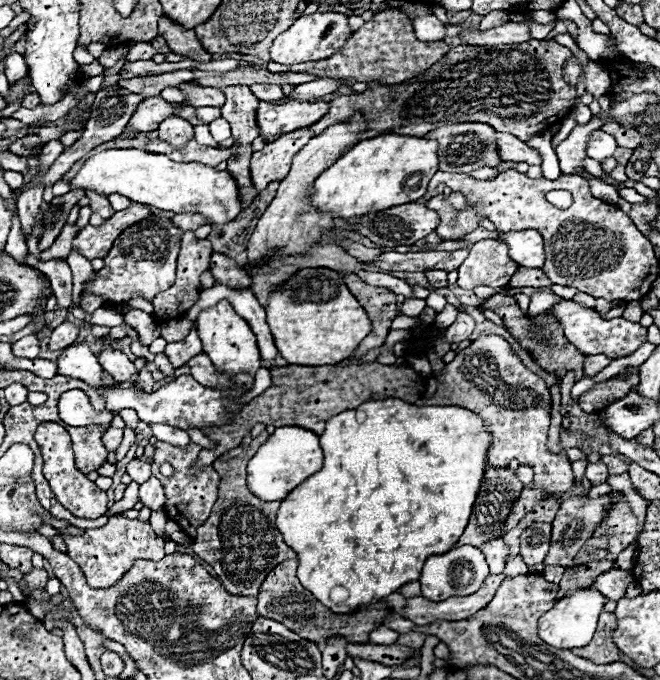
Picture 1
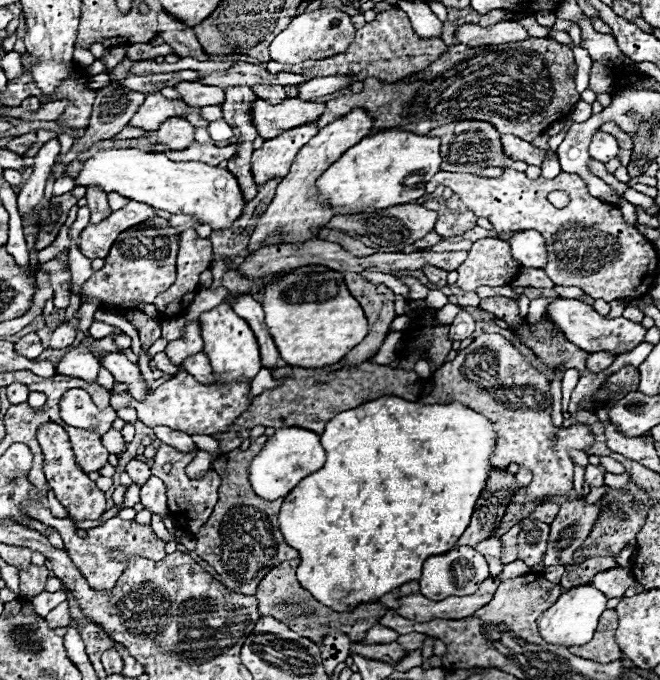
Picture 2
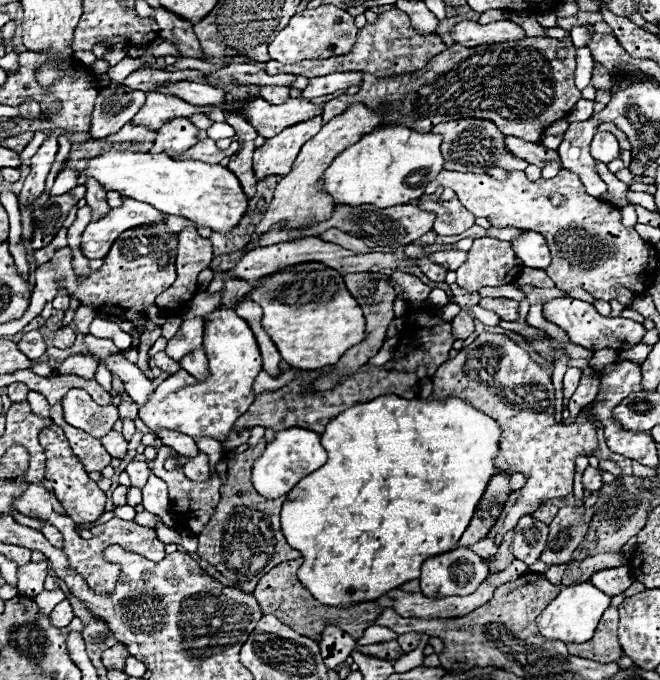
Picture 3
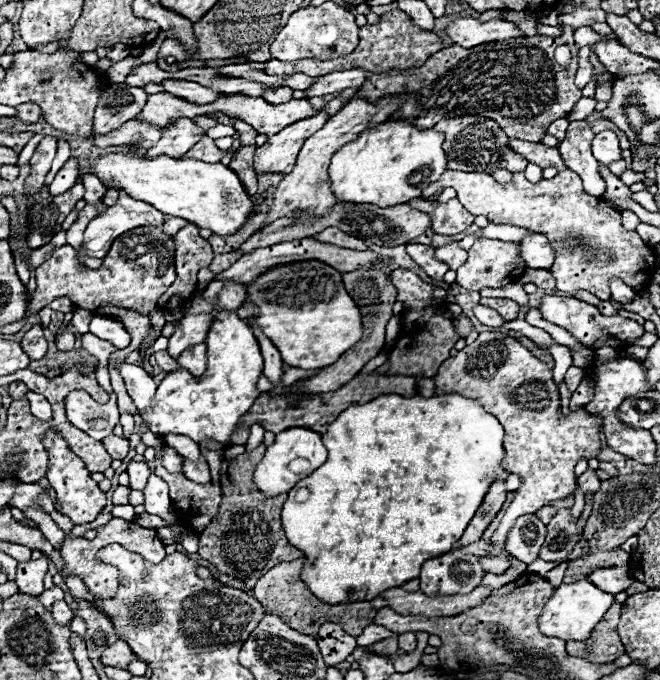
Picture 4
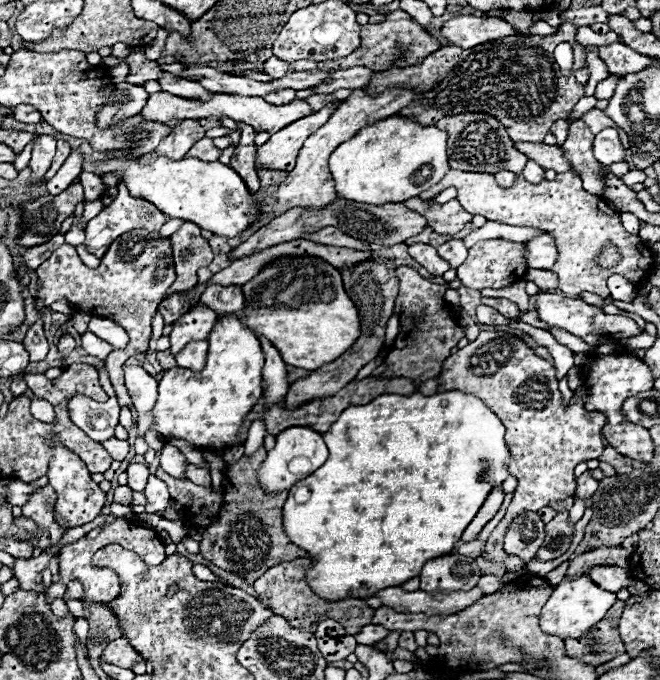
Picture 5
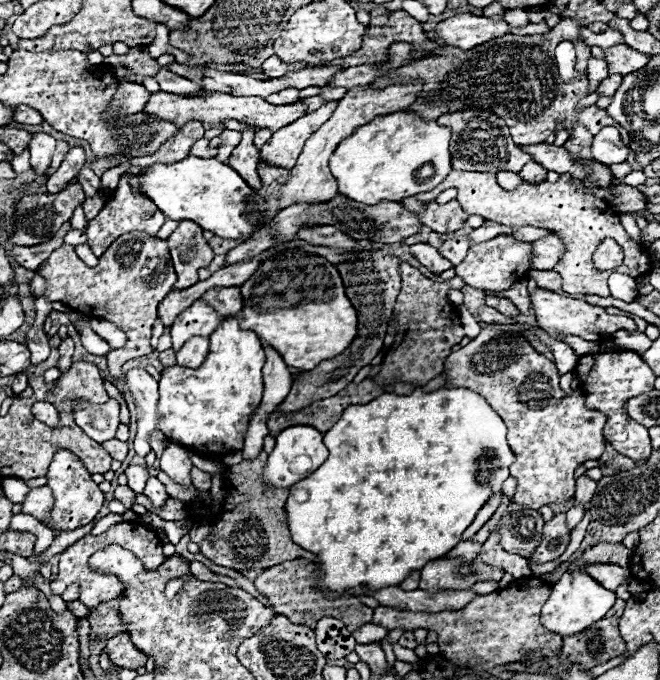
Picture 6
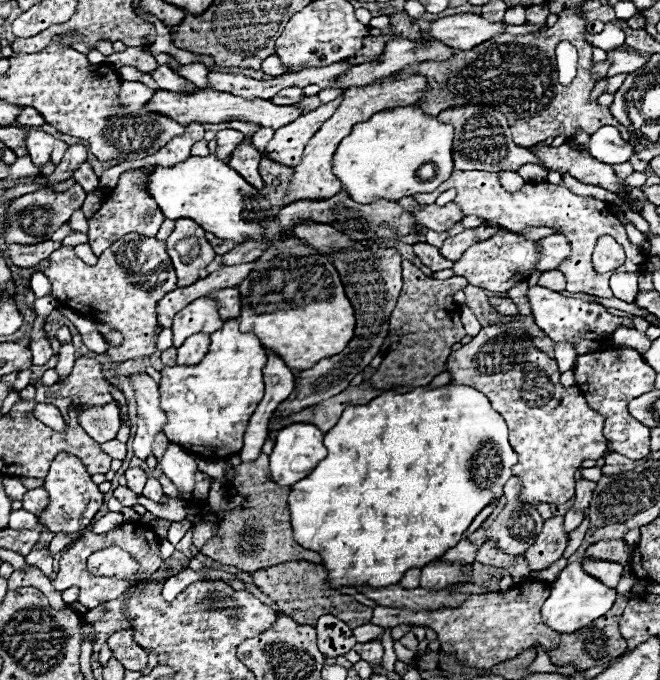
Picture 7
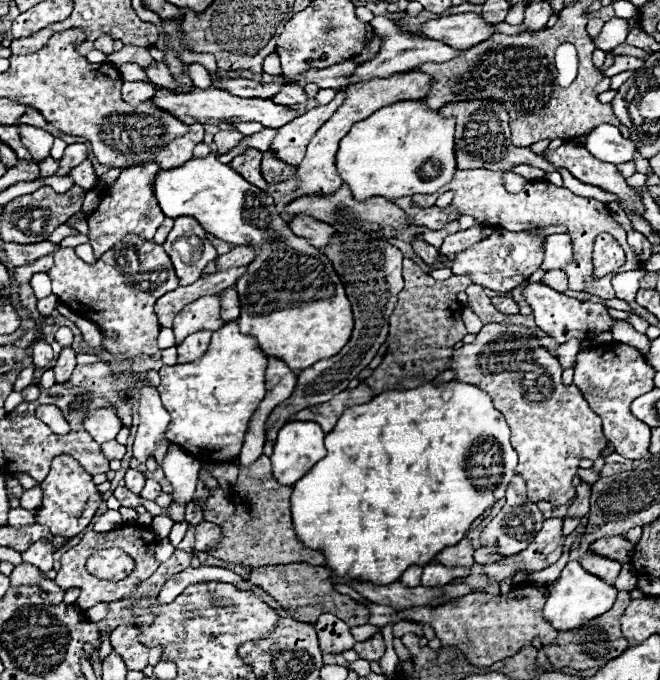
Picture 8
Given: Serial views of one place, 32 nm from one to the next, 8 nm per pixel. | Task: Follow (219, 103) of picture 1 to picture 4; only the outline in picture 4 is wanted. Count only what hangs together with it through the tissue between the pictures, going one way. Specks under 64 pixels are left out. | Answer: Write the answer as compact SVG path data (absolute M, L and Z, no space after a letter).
M164 80L162 86L166 92L180 96L184 100L196 100L196 104L208 104L208 100L216 100L216 94L220 96L222 92L206 88L198 82L188 82L188 80Z

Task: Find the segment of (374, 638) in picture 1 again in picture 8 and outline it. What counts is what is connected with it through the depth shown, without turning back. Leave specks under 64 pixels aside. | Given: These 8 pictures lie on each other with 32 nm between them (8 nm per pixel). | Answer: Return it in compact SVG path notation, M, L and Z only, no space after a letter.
M364 624L364 626L352 628L350 632L352 632L352 636L354 636L356 640L370 640L376 632L380 632L380 628L378 628L378 626L372 626L372 624Z

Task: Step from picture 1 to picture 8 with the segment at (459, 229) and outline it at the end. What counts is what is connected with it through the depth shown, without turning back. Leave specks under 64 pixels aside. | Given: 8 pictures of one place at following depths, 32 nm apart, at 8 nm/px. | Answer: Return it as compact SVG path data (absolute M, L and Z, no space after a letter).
M398 198L396 204L408 214L408 218L414 226L426 226L430 230L442 230L444 226L448 226L450 222L454 222L462 216L454 204L450 204L446 208L438 208L438 206L420 208L412 202L412 198Z

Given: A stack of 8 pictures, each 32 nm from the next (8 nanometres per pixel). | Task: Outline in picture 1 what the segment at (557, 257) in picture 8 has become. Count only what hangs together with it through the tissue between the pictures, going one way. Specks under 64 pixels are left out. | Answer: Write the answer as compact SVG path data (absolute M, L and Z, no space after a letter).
M510 230L506 234L498 232L494 240L508 244L508 256L524 268L544 266L544 244L536 230Z

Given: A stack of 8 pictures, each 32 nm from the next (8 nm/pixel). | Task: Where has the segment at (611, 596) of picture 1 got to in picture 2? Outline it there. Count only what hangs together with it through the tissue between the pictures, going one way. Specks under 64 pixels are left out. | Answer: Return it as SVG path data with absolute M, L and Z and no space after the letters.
M612 568L612 570L596 574L592 580L592 586L600 588L600 592L604 592L604 596L608 596L608 598L622 598L626 588L632 582L634 582L634 578L628 568Z

